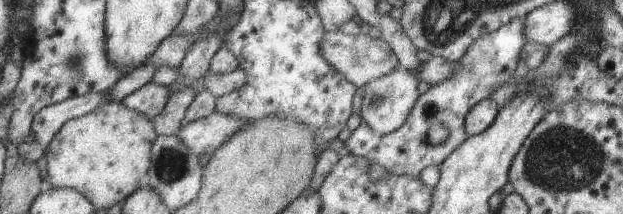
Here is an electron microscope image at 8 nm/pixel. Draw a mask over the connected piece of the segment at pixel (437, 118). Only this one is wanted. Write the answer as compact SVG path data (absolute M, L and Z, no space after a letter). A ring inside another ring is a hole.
M514 18L498 30L478 37L468 50L456 61L448 78L430 85L426 92L419 94L414 106L408 110L404 124L396 130L378 136L364 123L360 124L345 140L344 146L350 155L365 158L373 164L380 164L390 175L419 176L426 166L438 166L452 150L466 140L464 117L477 102L486 99L508 80L518 64L520 48L524 44L522 18ZM442 124L448 130L448 138L442 144L430 144L426 132Z

